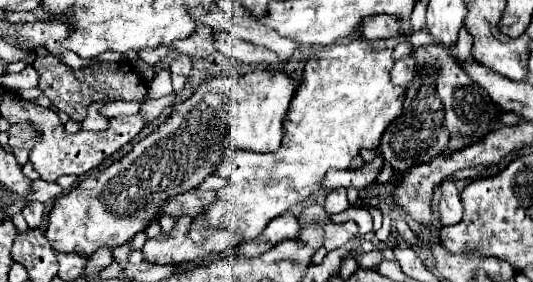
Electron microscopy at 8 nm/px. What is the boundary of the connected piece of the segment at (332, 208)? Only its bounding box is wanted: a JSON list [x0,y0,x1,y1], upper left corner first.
[325,188,349,214]

